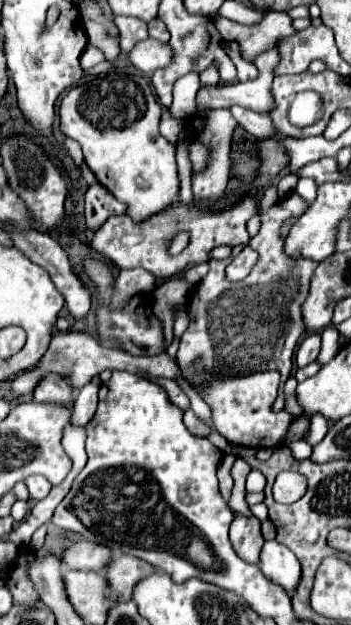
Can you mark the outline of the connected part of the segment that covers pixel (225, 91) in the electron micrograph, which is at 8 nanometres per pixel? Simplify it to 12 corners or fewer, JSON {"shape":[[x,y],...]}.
{"shape":[[279,51],[255,59],[253,81],[203,85],[197,107],[241,105],[271,111],[271,81]]}

